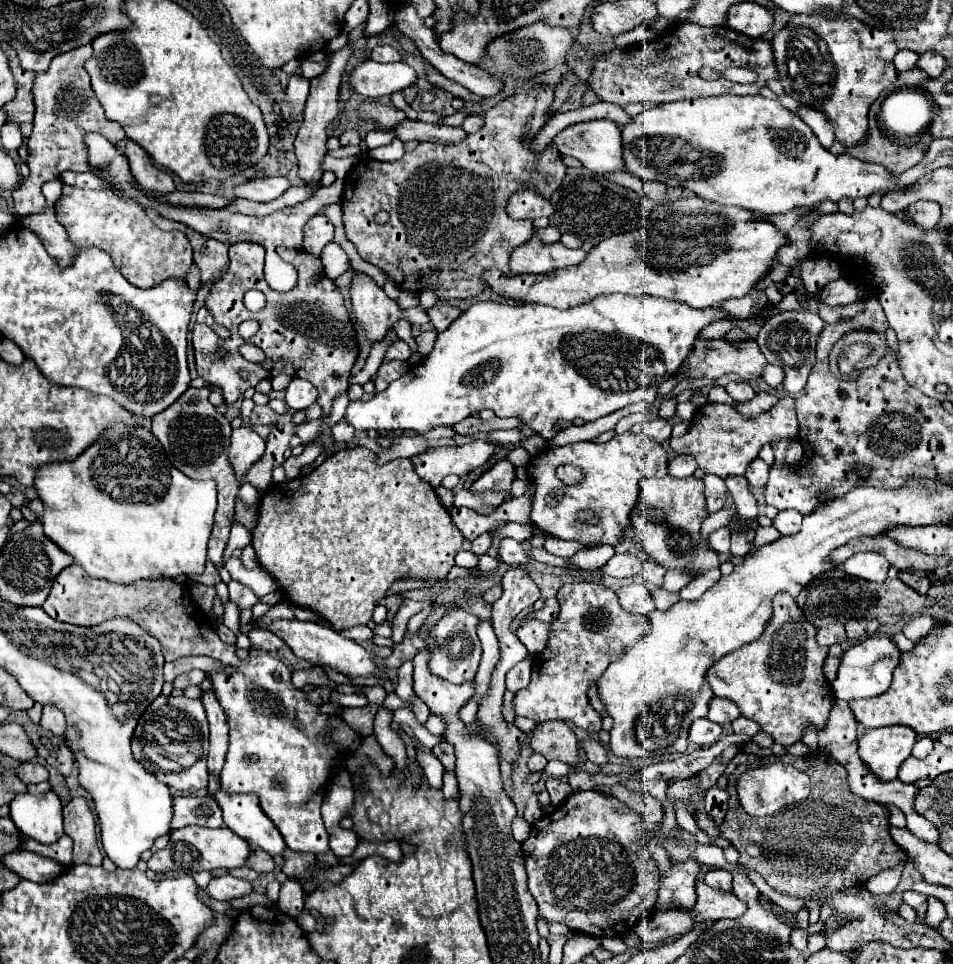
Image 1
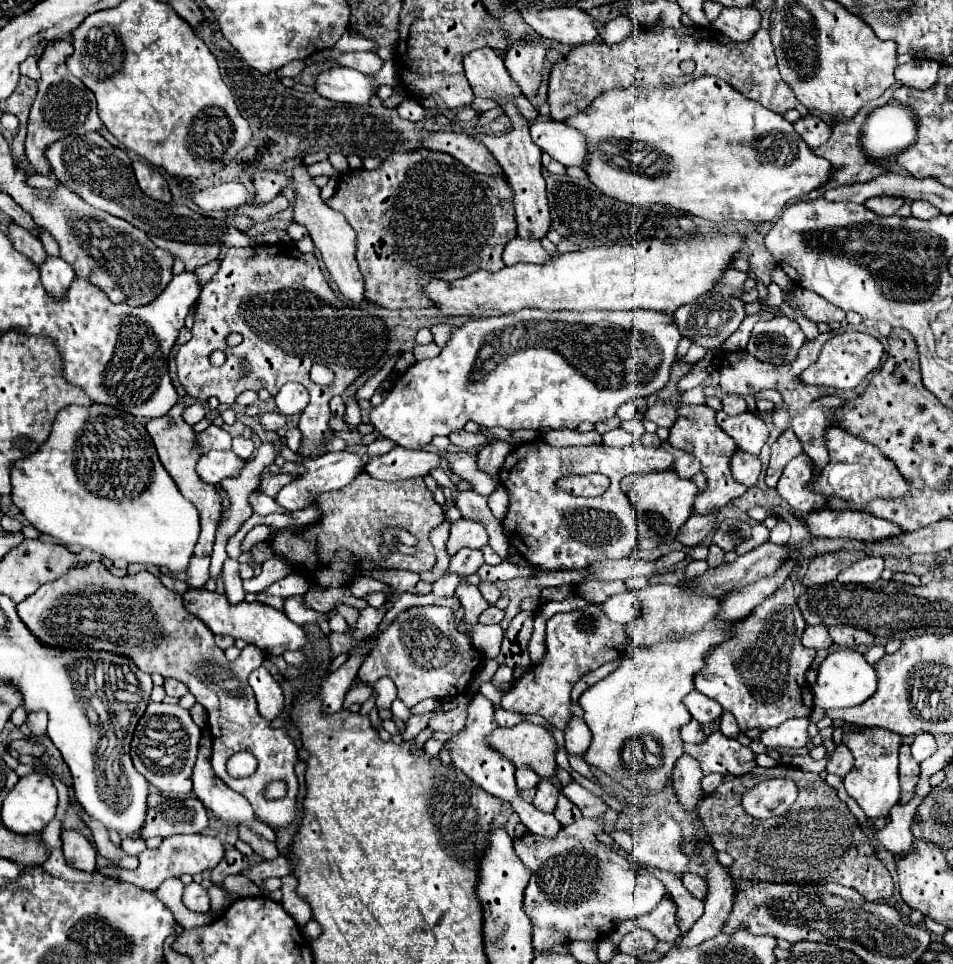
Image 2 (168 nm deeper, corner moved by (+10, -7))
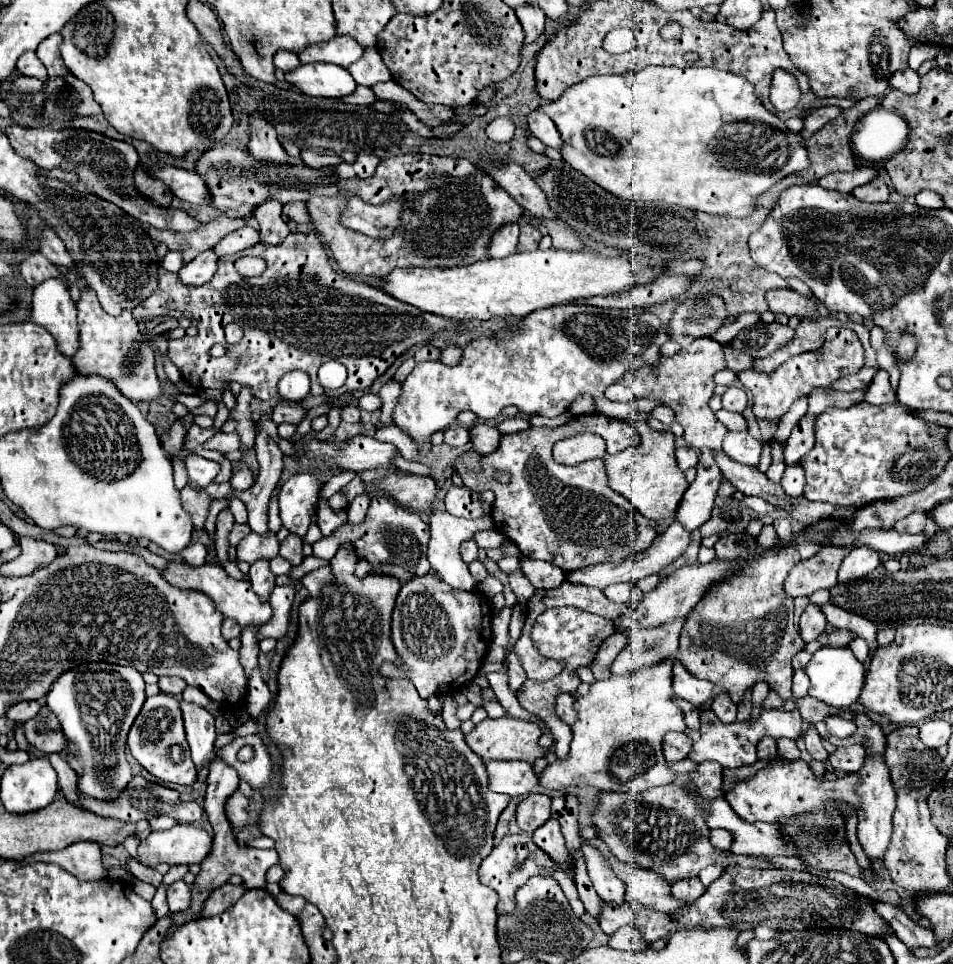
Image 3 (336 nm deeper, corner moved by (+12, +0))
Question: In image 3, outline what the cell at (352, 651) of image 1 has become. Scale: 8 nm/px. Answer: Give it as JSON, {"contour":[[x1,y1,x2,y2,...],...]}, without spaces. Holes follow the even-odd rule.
{"contour":[[169,562,167,570,163,572,165,580,181,590,197,590,197,592,203,592,207,594,215,606,221,610,223,618,233,618,235,622,239,622,241,628,249,628,249,626,263,626,271,620,273,616,273,608,271,608,271,602,263,602,255,592,253,588,249,586,249,582,245,580,233,580,225,570,223,566,211,566,211,564,205,564,205,566,199,566,199,568,193,568,189,564,183,564,183,562]]}

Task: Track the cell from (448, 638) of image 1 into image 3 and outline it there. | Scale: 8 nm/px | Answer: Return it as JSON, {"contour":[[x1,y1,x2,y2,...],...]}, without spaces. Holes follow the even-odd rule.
{"contour":[[435,574,417,576,401,586,391,618,391,642,395,646,395,652,399,654,401,664,383,662,379,672,391,680,403,680,403,678,411,680,421,698,429,698,431,694,439,692,449,694,475,678,487,654,491,642,489,636,491,636,491,606,483,594,477,596,475,592,455,590,445,582,441,582,439,576]]}

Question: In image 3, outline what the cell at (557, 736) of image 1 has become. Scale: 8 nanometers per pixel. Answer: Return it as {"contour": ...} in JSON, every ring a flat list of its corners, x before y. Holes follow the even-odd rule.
{"contour":[[509,716,503,718,485,718,481,724,473,728,471,734,465,736,469,748,479,754,483,760,525,760,525,762,535,762,537,758,543,758,548,754,547,749,539,746,539,738,543,736,541,728,537,724,525,722,525,720,515,720]]}

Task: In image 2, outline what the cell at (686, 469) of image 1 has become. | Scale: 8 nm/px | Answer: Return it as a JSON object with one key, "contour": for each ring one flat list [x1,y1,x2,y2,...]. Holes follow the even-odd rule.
{"contour":[[683,455,675,461,675,471,679,477,685,477,685,479,691,479,695,473,701,471,701,465,699,465,699,459,695,459,693,455]]}

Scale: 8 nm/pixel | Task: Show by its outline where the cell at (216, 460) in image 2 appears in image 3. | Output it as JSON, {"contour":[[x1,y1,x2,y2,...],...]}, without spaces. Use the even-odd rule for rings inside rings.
{"contour":[[189,454,185,458,185,464,187,464,187,472,189,472,189,480,191,482,197,482,199,486,207,486,211,480,215,480,215,476,219,474,221,470,221,464,215,462,215,460,207,460,199,454]]}

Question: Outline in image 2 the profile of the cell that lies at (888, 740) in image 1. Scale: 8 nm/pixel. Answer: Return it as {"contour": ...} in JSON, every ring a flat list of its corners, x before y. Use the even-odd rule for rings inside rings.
{"contour":[[849,729,847,735,843,731,843,745,847,745,855,757,855,767,843,779,845,791,863,809,867,823,875,829,883,829,889,821,889,809,899,803,901,795,897,777,897,751,901,745,901,737,887,729]]}

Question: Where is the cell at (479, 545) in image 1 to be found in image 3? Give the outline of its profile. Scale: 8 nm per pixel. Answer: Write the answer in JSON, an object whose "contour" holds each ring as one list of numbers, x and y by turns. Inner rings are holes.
{"contour":[[467,540,467,542,463,542,461,544,461,556,463,556,463,560,469,564,469,562,473,562,473,560,477,560,477,544,475,544,475,540]]}

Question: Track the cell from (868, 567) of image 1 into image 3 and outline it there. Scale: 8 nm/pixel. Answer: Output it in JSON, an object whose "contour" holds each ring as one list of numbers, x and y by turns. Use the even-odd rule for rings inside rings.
{"contour":[[857,546,849,552,839,568,839,582,849,582,873,572,879,566,879,554,865,546]]}

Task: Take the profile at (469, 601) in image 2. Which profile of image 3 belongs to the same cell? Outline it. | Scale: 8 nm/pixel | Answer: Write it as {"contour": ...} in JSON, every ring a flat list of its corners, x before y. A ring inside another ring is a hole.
{"contour":[[433,510,431,516,429,516,429,530,431,530,431,540,429,540,429,562,431,562,431,568,435,570,435,574,445,582,449,584,451,588,461,588,461,590,477,590,477,582,473,580,468,565,463,562,461,554,459,554,459,546,473,538,477,532,494,529,494,522,491,517,473,518,473,520,467,520,467,518,455,518,455,516,449,514,449,512,439,512,439,510]]}

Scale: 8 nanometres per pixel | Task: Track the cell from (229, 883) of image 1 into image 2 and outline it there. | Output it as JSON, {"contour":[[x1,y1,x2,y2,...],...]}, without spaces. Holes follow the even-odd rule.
{"contour":[[191,883,183,891,183,905,195,913,207,913,209,911,209,897,201,885]]}

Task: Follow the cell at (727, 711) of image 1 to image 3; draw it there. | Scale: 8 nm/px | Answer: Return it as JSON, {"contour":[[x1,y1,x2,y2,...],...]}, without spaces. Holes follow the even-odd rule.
{"contour":[[675,662,673,666,673,690,679,698,691,702,693,706,703,706,707,702,711,702,713,698,713,684,695,678,693,674,689,674,681,662]]}

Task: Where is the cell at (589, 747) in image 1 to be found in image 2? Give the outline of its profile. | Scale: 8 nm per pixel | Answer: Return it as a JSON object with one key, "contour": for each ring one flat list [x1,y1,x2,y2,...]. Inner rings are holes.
{"contour":[[571,717,565,733,565,749,575,755,583,755,591,743,591,731,581,717]]}

